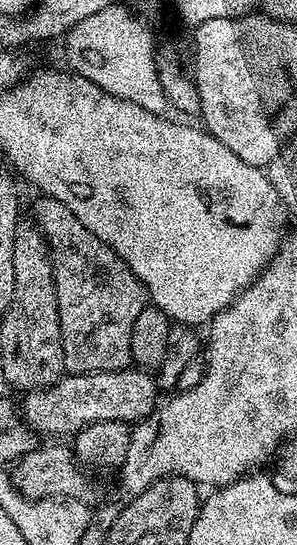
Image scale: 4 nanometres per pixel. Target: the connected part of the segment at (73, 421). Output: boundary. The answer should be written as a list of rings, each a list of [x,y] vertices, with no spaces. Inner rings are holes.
[[[130,368],[128,370],[112,370],[98,374],[70,374],[66,373],[54,386],[46,386],[44,390],[31,390],[24,395],[25,403],[20,403],[19,410],[25,423],[38,435],[66,434],[72,436],[82,430],[87,424],[99,420],[121,420],[136,424],[142,418],[152,414],[159,405],[159,382],[150,371],[144,368]]]

